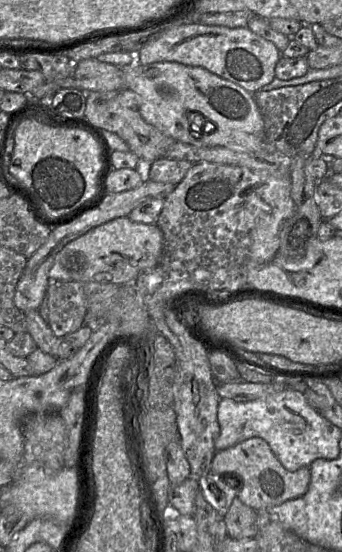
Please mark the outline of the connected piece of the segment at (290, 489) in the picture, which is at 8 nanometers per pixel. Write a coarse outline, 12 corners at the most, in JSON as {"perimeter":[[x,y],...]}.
{"perimeter":[[252,437],[216,451],[211,472],[268,511],[304,495],[309,467],[288,471]]}

